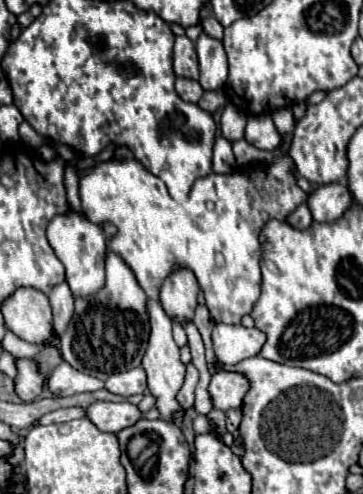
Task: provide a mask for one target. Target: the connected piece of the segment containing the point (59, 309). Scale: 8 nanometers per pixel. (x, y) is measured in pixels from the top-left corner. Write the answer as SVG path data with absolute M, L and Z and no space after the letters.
M66 282L54 286L54 290L48 294L50 298L50 306L52 306L52 314L54 314L54 330L58 336L62 336L62 332L66 330L68 322L72 320L74 314L74 296L72 290Z

